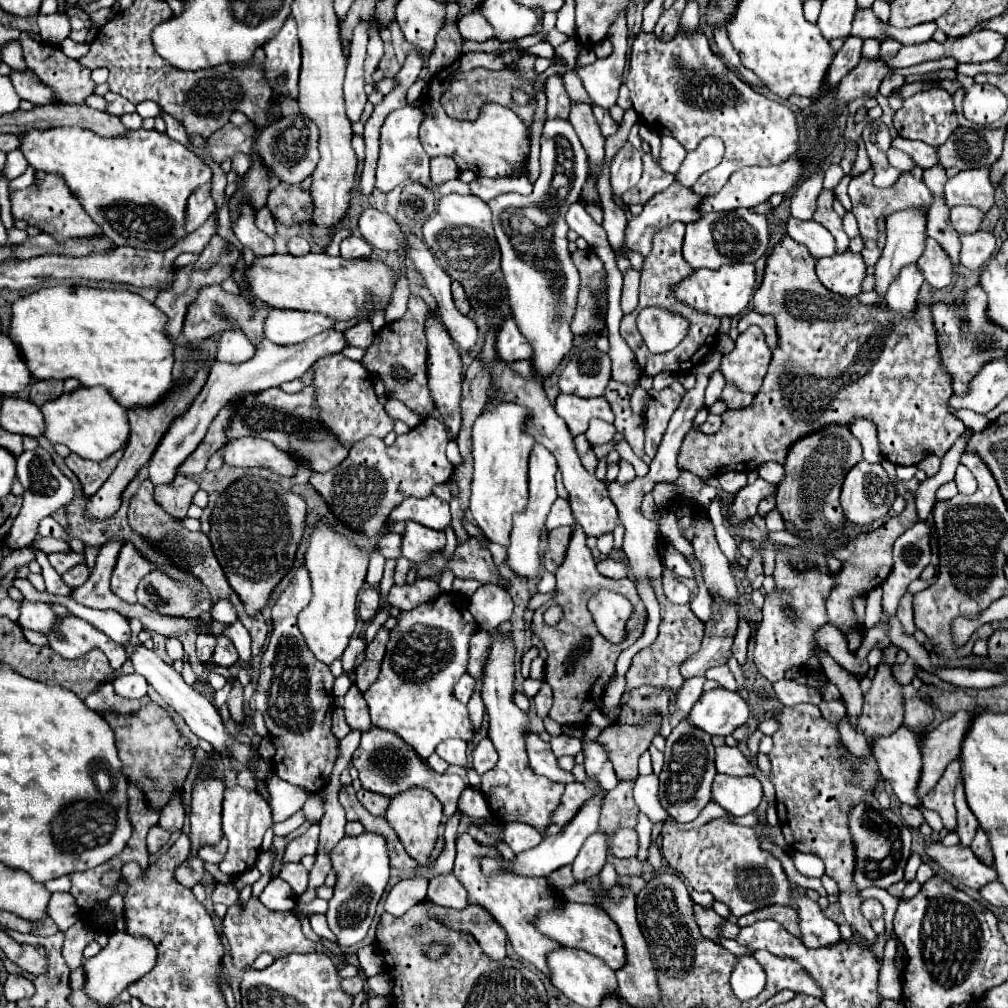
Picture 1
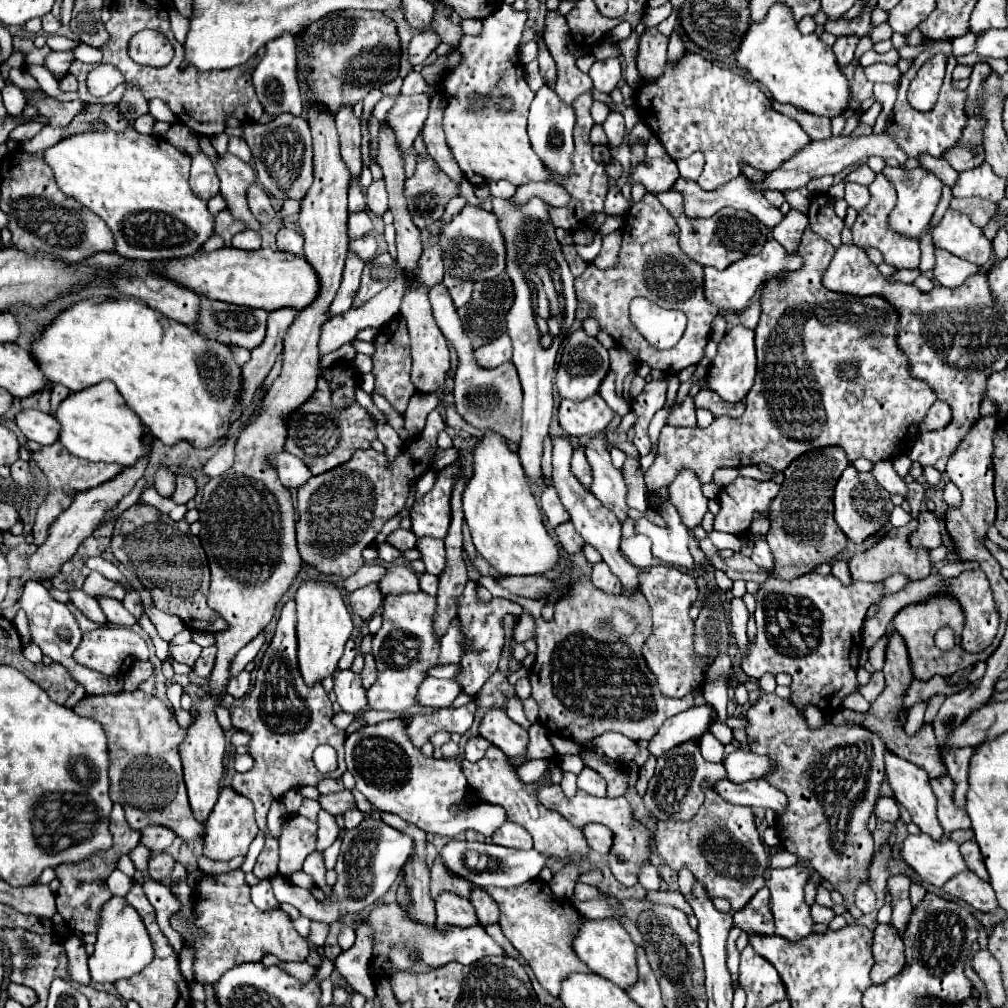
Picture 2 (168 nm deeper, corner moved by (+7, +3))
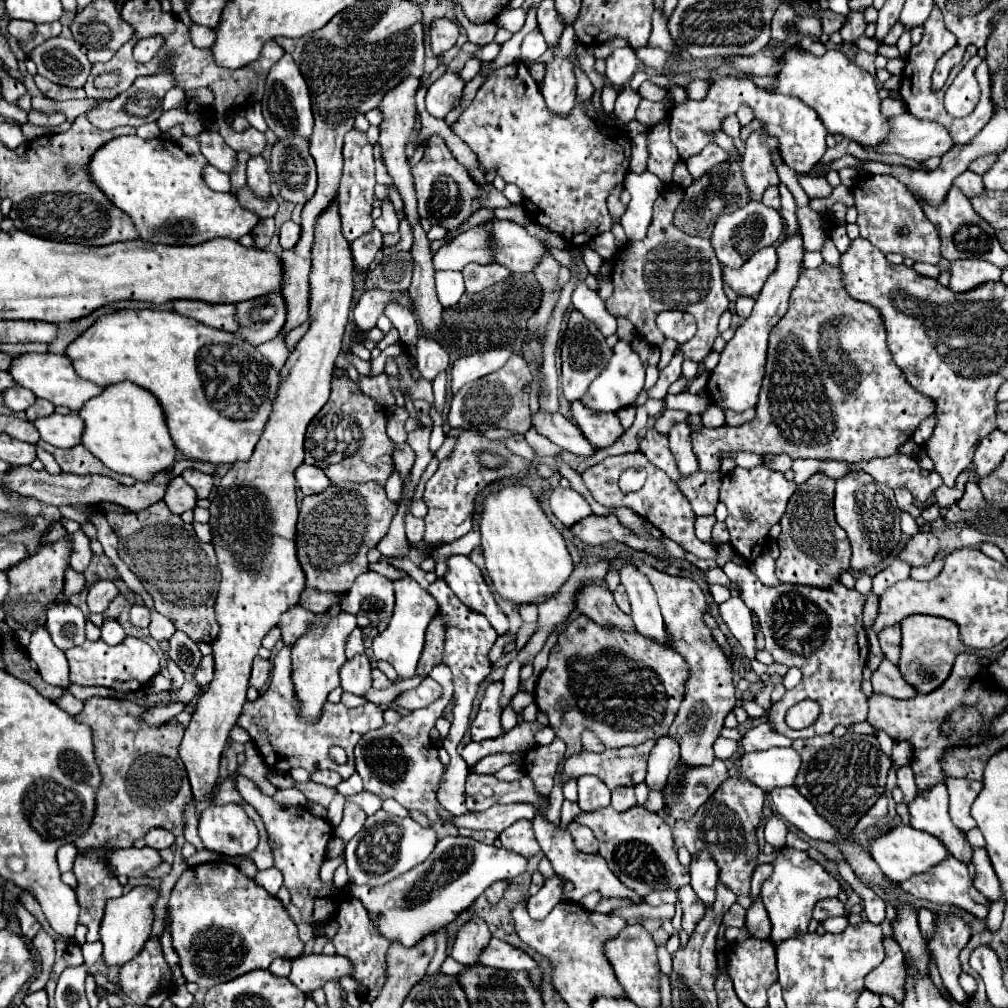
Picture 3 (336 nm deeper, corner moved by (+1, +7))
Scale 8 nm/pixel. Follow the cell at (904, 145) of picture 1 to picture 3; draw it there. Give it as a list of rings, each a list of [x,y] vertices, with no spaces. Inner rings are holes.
[[[970,170],[962,172],[960,176],[956,176],[956,178],[954,178],[954,186],[956,186],[956,188],[960,188],[968,198],[984,190],[984,184],[982,184],[980,176],[978,176],[978,174],[974,174],[974,172],[970,172]]]

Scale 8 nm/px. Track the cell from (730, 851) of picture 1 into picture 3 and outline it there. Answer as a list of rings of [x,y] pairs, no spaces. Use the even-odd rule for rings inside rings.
[[[728,778],[690,820],[680,820],[672,824],[674,846],[684,846],[692,856],[698,856],[700,852],[710,852],[710,856],[718,864],[720,882],[728,886],[736,896],[750,896],[750,880],[760,854],[756,830],[762,820],[762,802],[764,792],[760,788],[748,784],[746,780]]]

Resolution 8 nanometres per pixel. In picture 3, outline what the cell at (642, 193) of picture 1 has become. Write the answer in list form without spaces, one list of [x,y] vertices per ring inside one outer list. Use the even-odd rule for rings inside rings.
[[[676,162],[672,180],[674,180],[674,184],[678,184],[678,186],[682,186],[682,188],[688,188],[688,184],[692,184],[694,178],[692,178],[690,172],[686,170],[686,164],[684,164],[684,162]]]

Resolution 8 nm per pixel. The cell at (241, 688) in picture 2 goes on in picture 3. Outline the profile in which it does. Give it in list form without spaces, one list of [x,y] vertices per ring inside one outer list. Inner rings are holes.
[[[256,656],[254,660],[254,668],[252,668],[252,676],[250,676],[250,686],[254,686],[256,690],[262,690],[268,682],[268,660],[262,660]]]

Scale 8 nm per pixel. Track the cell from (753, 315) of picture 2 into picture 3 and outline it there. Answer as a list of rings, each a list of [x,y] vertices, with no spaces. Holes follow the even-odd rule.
[[[738,298],[736,300],[736,314],[742,316],[742,318],[748,318],[752,314],[752,308],[754,308],[754,298]]]

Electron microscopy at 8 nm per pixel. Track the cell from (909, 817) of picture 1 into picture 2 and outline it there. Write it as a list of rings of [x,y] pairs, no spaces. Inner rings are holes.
[[[882,796],[878,802],[876,802],[876,808],[874,808],[874,816],[882,822],[896,822],[900,818],[898,814],[898,804],[894,798],[890,796]]]

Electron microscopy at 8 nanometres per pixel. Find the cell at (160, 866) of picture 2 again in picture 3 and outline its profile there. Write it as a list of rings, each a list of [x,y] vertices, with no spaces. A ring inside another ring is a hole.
[[[120,848],[120,850],[110,850],[108,852],[108,862],[114,874],[124,874],[124,876],[144,876],[148,870],[154,870],[162,864],[162,856],[154,848]]]

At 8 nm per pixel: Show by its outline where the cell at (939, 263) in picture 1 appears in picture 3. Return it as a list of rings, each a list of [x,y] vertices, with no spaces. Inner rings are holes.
[[[954,260],[950,262],[950,288],[966,292],[984,280],[1000,280],[1000,268],[984,260]]]

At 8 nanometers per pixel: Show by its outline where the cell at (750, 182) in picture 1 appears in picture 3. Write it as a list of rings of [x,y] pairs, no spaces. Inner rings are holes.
[[[900,114],[888,120],[888,136],[876,146],[862,146],[874,154],[900,154],[922,162],[930,156],[946,154],[954,144],[944,128],[930,120],[918,120],[910,114]]]

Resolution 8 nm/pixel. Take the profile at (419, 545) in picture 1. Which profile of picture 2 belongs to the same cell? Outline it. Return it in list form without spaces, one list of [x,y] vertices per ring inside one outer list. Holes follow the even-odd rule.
[[[420,538],[416,546],[422,554],[422,560],[426,562],[426,572],[440,576],[444,566],[446,566],[446,552],[444,552],[444,542],[434,540],[434,538]]]

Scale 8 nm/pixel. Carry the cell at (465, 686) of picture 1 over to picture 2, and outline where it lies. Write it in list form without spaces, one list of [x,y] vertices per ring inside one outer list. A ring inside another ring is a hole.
[[[426,678],[426,680],[422,680],[422,684],[418,688],[418,704],[432,706],[432,708],[446,708],[454,702],[454,698],[458,694],[460,694],[460,688],[454,680]]]

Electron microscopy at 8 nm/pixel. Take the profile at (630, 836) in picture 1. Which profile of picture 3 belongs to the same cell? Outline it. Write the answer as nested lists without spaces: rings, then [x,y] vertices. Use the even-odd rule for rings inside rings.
[[[570,822],[570,832],[572,832],[572,838],[576,842],[576,848],[580,848],[582,852],[588,852],[588,854],[598,852],[600,842],[596,840],[594,832],[588,826],[580,826],[576,822]]]

